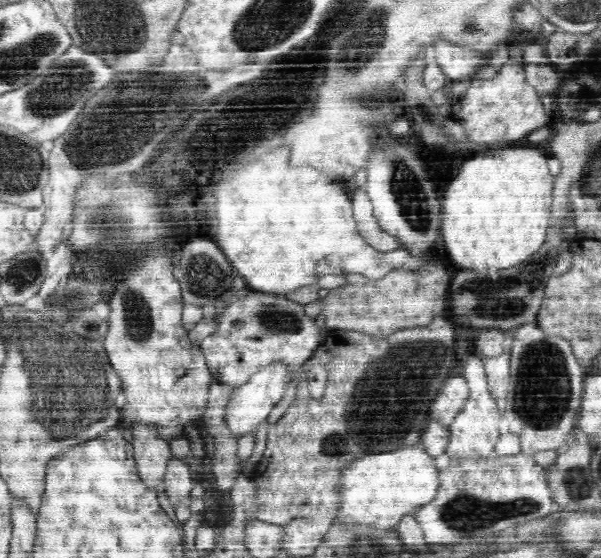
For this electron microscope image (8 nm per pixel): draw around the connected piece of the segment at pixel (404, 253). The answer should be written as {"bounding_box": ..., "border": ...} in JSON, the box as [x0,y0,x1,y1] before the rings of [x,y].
{"bounding_box":[217,147,422,295],"border":[[[287,147],[269,151],[251,163],[253,165],[245,165],[239,173],[233,171],[231,175],[225,173],[221,177],[241,181],[217,183],[217,239],[225,257],[254,291],[286,295],[301,287],[314,285],[319,277],[327,274],[345,276],[347,273],[360,273],[369,280],[378,280],[389,271],[422,269],[421,258],[413,257],[405,248],[386,252],[372,248],[357,233],[351,199],[341,191],[343,185],[327,175],[321,175],[313,167],[291,167]]]}

